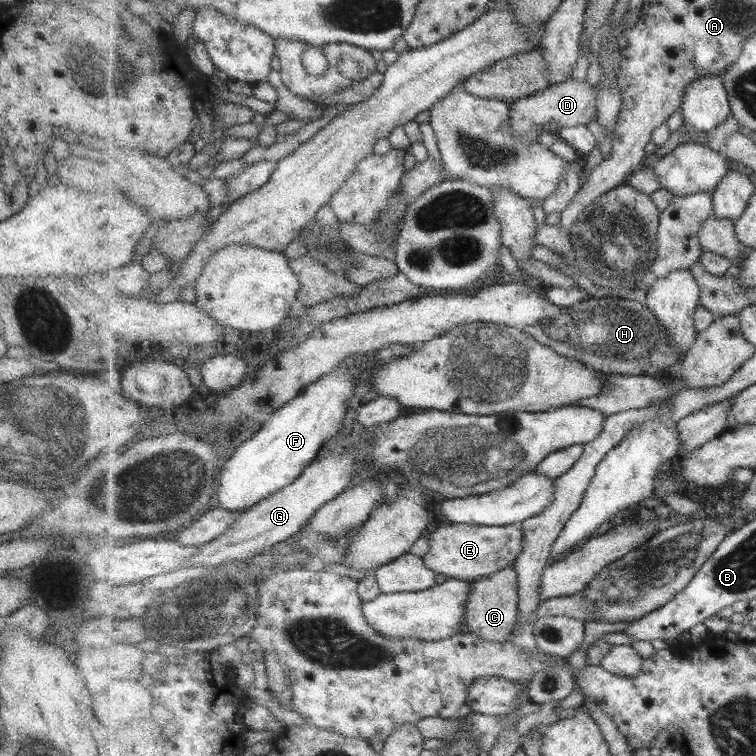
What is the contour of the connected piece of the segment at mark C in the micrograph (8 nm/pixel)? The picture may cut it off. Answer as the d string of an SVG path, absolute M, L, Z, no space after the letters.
M514 566L490 574L479 581L471 582L472 592L468 598L467 627L479 638L491 642L509 642L514 640L514 629L518 624L520 612L518 604L518 574Z

